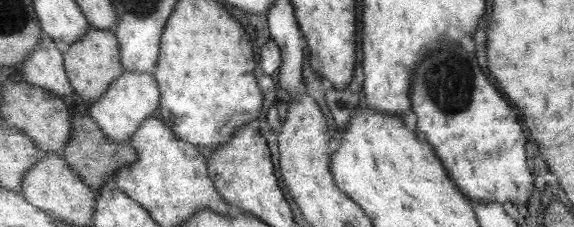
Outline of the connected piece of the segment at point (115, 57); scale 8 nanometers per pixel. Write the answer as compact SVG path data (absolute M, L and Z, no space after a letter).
M88 27L80 40L64 45L62 53L64 66L70 85L74 92L81 98L96 102L107 92L108 87L115 82L123 72L122 57L119 49L119 41L113 32Z

